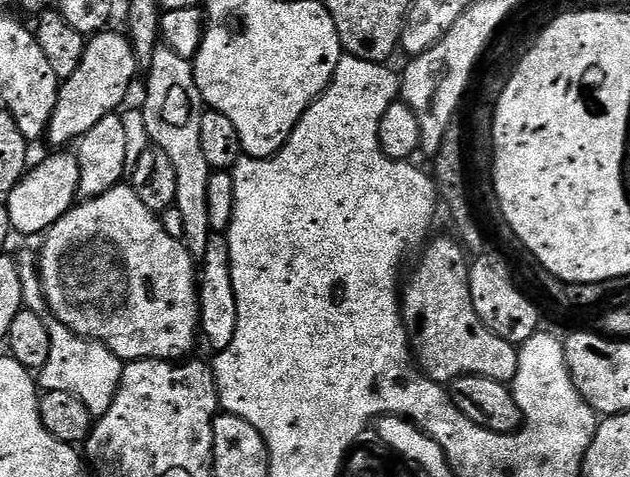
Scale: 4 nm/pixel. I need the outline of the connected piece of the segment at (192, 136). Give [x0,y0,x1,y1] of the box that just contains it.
[140,45,212,261]

